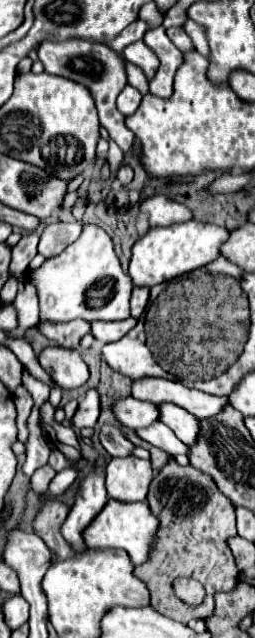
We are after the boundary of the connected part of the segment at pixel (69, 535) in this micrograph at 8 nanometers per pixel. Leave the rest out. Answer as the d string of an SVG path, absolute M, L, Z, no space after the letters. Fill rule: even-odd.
M97 459L97 471L83 479L75 505L69 511L65 523L61 525L61 535L75 553L85 553L87 545L83 541L83 531L91 525L95 515L99 515L99 511L107 505L107 501L109 497L105 491L103 459Z

